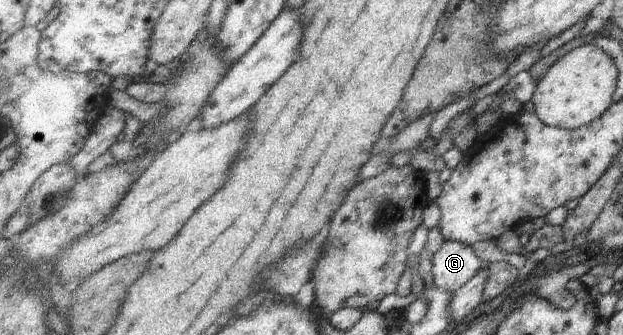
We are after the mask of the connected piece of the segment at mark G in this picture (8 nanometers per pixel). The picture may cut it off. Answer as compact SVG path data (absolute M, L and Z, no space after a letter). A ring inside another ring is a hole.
M445 240L432 256L435 285L456 292L485 265L470 244L458 240Z

